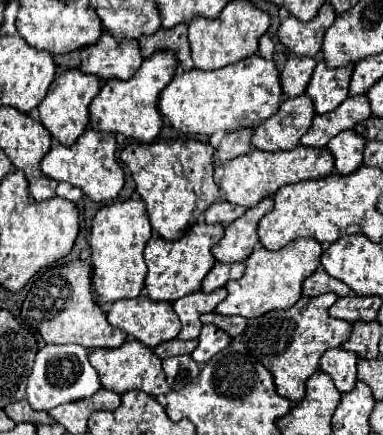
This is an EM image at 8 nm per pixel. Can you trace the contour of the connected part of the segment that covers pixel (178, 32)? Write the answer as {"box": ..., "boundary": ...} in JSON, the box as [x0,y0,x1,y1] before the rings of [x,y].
{"box":[139,25,191,71],"boundary":[[[177,25],[173,29],[159,29],[155,35],[139,39],[143,59],[149,59],[157,51],[171,51],[179,61],[179,69],[191,71],[191,55],[189,55],[189,39],[187,39],[187,25]]]}

